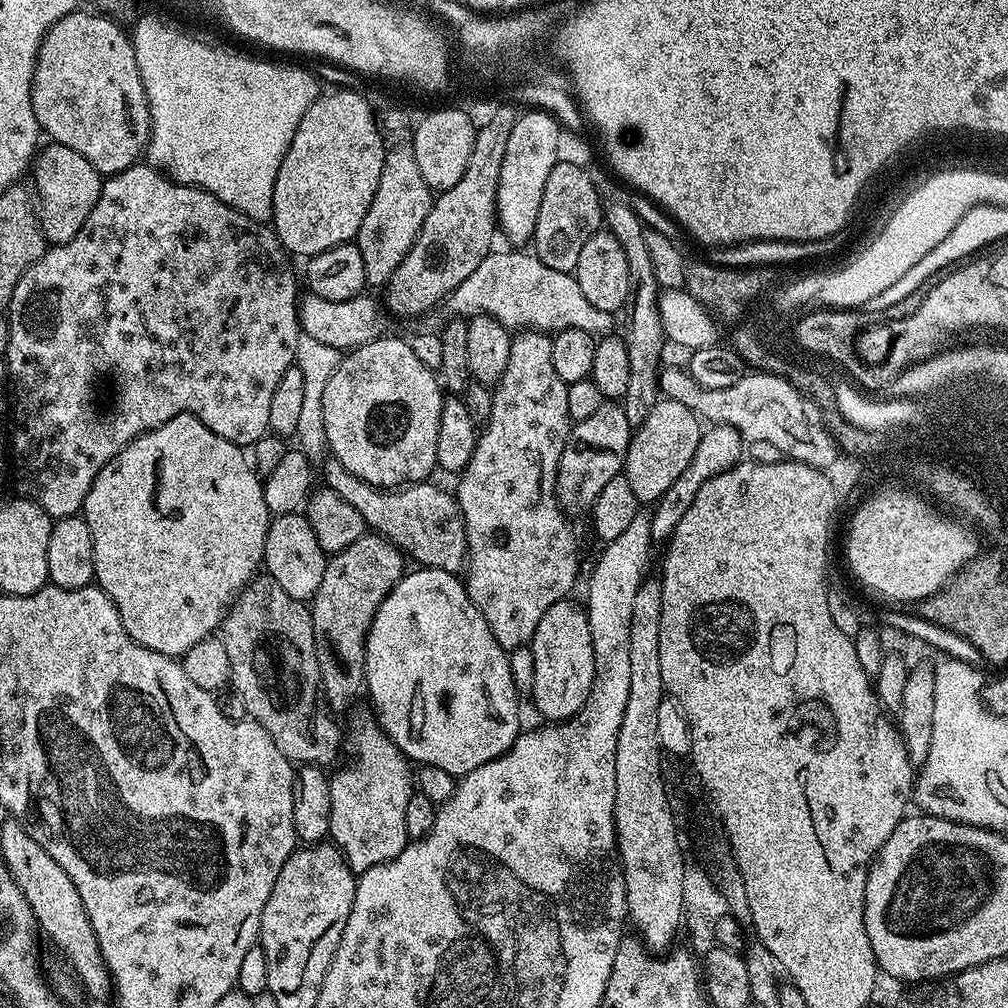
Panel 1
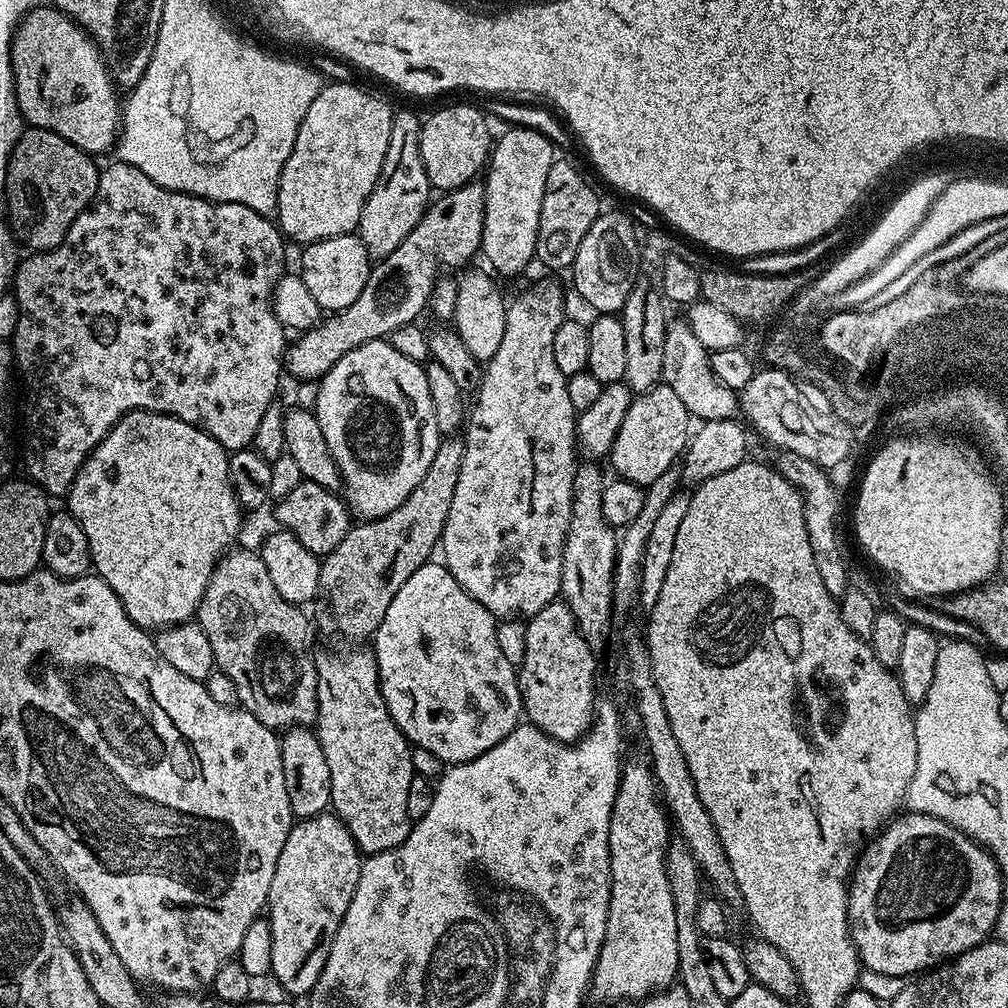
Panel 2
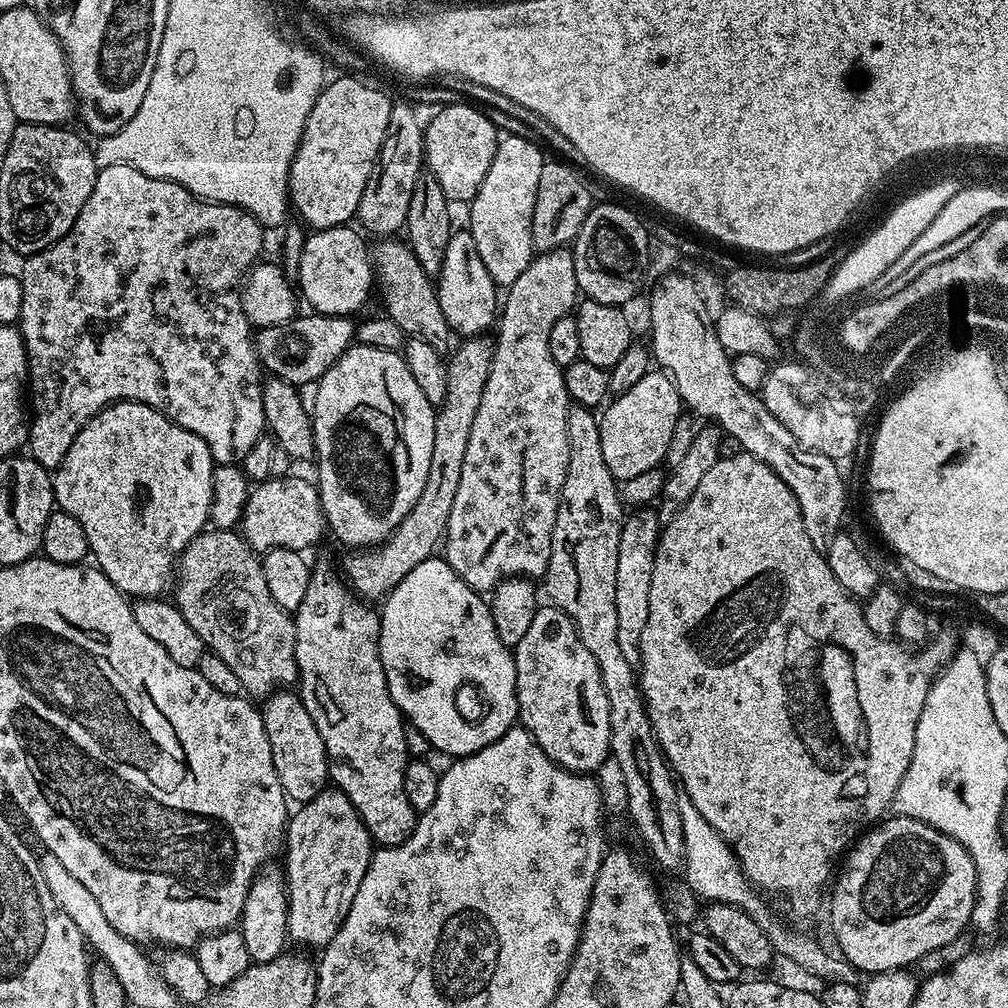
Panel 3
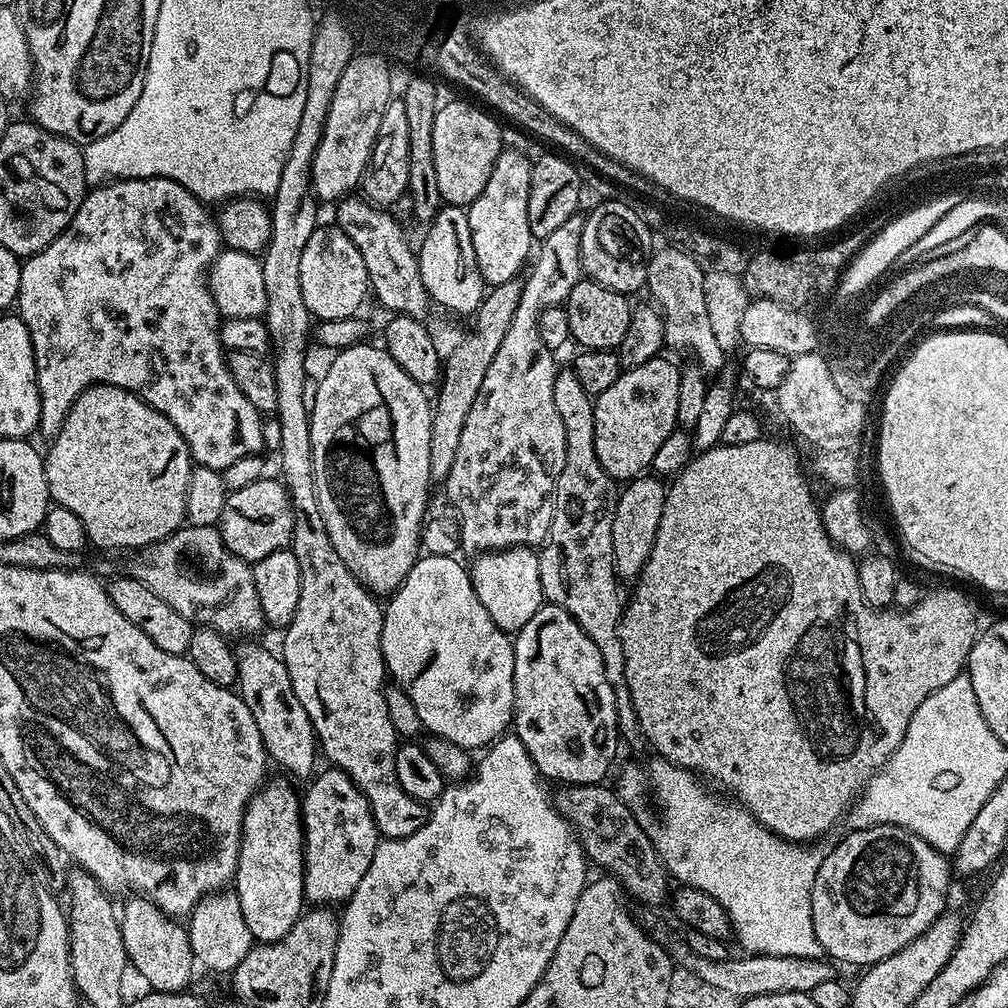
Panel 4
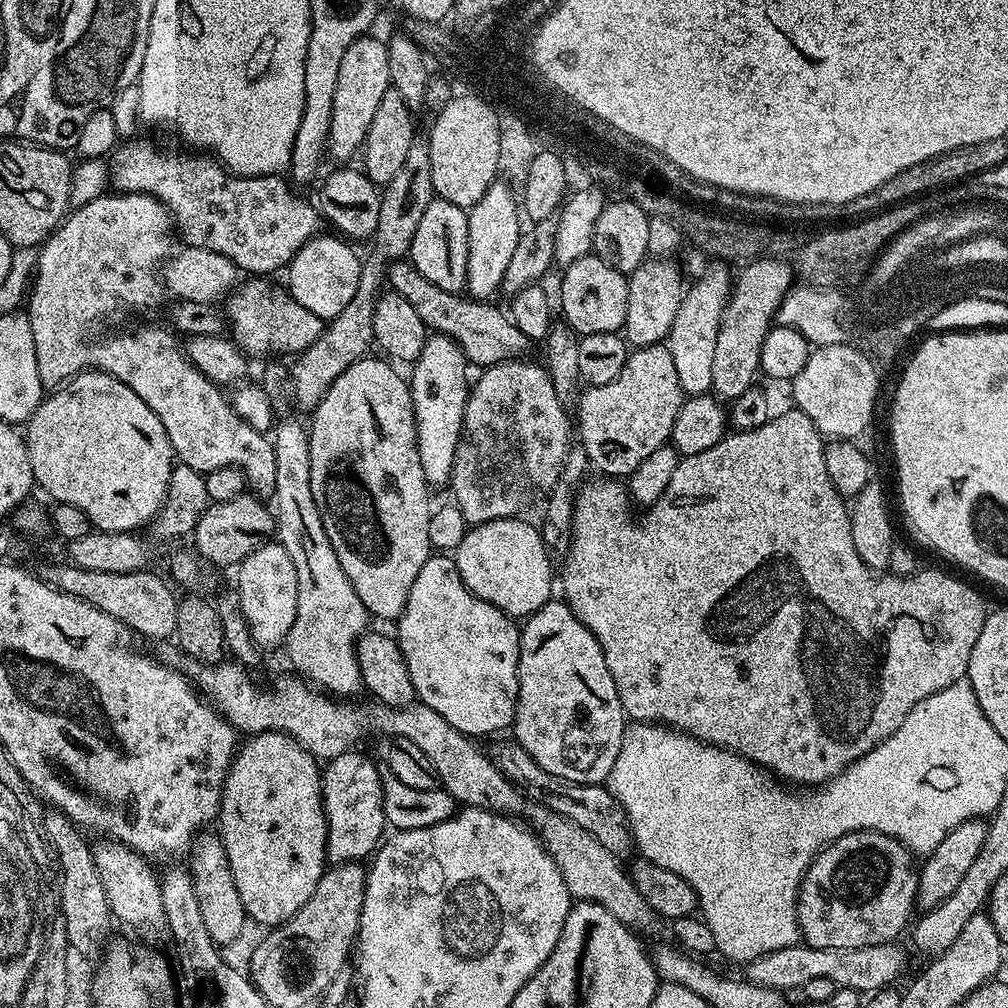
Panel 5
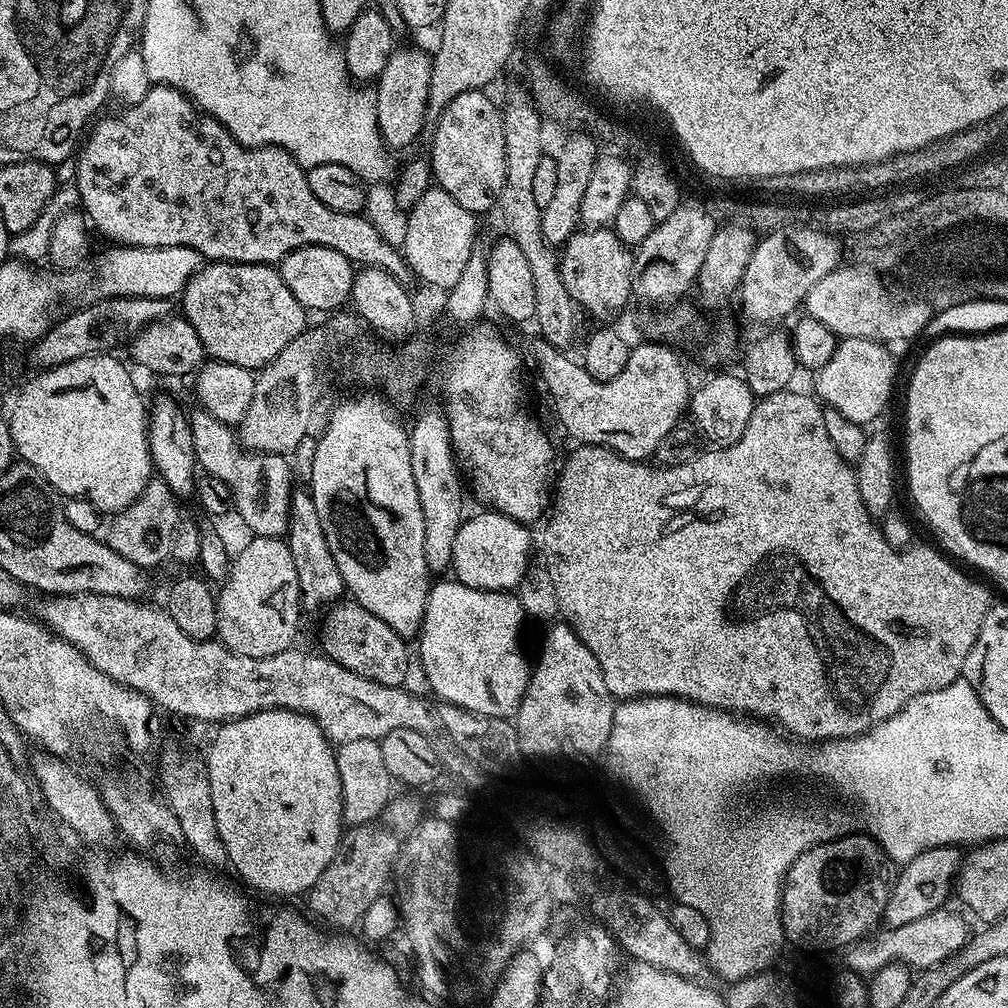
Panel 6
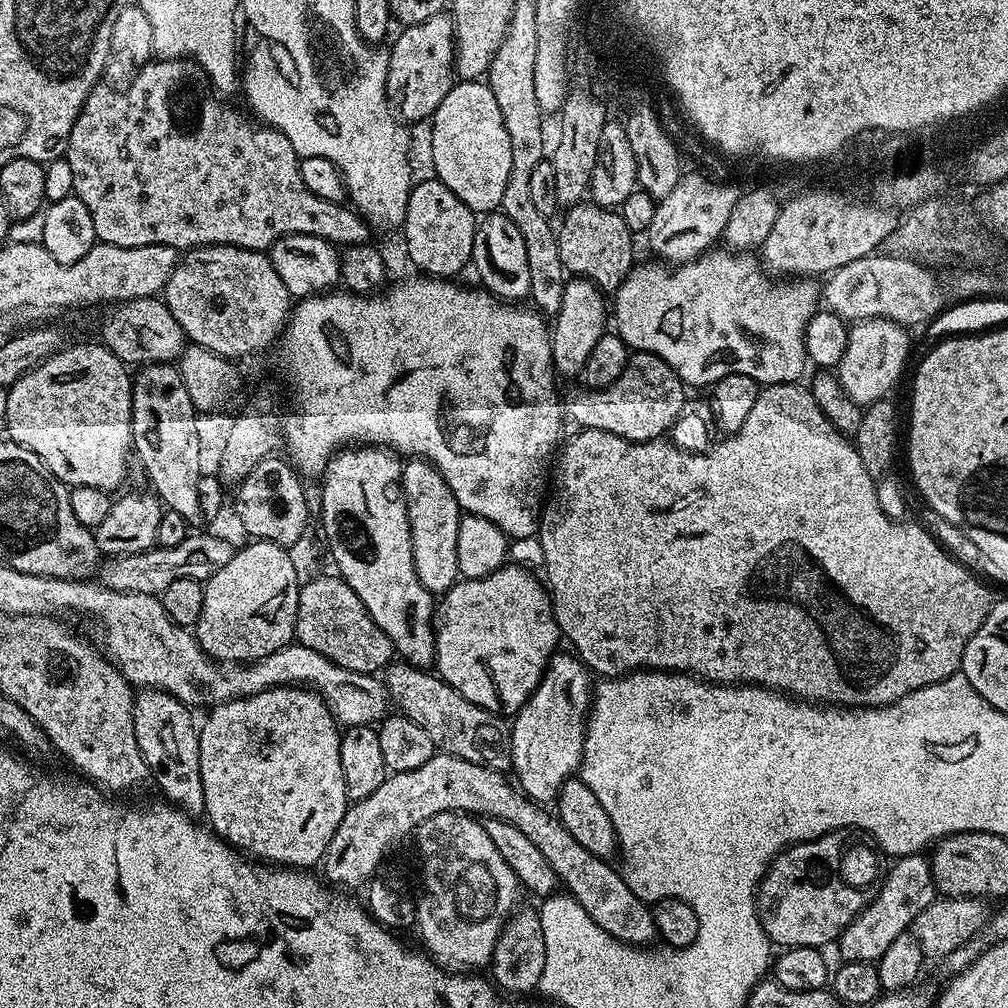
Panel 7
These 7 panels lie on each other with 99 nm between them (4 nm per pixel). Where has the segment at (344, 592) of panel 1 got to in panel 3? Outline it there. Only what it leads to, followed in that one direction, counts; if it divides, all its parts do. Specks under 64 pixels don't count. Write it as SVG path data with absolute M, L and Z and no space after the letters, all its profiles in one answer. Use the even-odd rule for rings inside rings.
M491 335L470 336L459 341L456 353L447 357L448 377L446 398L436 408L434 422L434 454L430 454L430 474L426 486L422 486L422 498L402 518L398 527L382 544L363 550L352 550L344 560L342 576L357 596L368 602L383 601L418 562L433 559L432 552L441 547L448 531L450 506L454 506L454 494L458 494L458 478L462 478L462 461L466 458L466 442L470 442L470 430L474 430L474 418L482 402L482 390L486 390L486 378L492 365L494 340Z

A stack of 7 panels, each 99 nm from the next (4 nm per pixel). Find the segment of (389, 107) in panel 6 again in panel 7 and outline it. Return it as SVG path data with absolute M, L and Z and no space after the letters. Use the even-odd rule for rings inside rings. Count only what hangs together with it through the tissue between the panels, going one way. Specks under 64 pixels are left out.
M441 14L426 18L421 24L410 24L403 29L404 33L393 42L388 52L388 99L391 107L398 113L399 119L427 121L436 113L442 98L454 83L454 61L456 59L456 33L452 30L452 21Z

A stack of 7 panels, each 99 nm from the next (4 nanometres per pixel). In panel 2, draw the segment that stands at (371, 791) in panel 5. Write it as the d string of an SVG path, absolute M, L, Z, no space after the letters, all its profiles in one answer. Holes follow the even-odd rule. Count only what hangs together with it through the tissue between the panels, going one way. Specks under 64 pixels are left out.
M331 811L297 819L293 823L286 846L282 846L282 854L278 854L278 866L274 866L266 905L266 919L270 926L271 975L276 976L277 982L289 992L289 997L307 997L318 982L322 966L326 966L326 958L330 954L332 939L338 934L338 926L342 926L342 918L346 918L346 910L350 910L354 890L358 890L361 863L362 853L350 830L346 830L344 823Z

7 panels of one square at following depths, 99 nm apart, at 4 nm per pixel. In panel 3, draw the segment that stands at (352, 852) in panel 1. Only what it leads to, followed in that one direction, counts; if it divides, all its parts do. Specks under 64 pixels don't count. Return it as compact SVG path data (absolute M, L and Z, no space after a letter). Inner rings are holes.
M313 567L308 577L306 595L302 598L302 606L296 608L294 619L296 621L294 654L296 655L296 671L298 673L298 695L314 720L314 724L318 728L318 733L322 736L322 742L325 743L325 752L328 755L328 780L331 781L335 787L339 788L342 794L346 794L346 798L350 798L354 810L358 810L358 814L362 818L366 830L372 835L373 841L375 841L377 845L387 846L389 844L401 844L402 842L406 842L406 838L410 838L410 834L416 828L418 814L410 806L410 798L406 798L406 786L404 785L405 761L403 759L399 760L392 752L380 752L376 756L376 744L403 745L404 730L406 727L406 721L404 717L401 716L398 706L394 702L394 698L390 698L388 687L386 686L386 674L382 670L379 611L377 611L375 607L369 606L361 597L357 596L351 587L338 575L337 569L335 572L332 568Z

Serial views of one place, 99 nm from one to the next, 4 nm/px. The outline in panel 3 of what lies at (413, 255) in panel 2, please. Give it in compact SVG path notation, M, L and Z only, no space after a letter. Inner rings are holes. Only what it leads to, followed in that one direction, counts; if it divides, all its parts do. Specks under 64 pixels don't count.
M303 314L297 315L295 319L286 324L275 324L274 326L266 326L259 329L255 333L254 343L256 346L256 357L265 369L268 368L273 377L278 380L285 380L297 386L315 385L326 374L326 370L330 370L330 366L334 366L334 362L338 362L338 358L342 358L342 354L346 349L351 348L356 338L357 321L350 316L322 316L319 314Z

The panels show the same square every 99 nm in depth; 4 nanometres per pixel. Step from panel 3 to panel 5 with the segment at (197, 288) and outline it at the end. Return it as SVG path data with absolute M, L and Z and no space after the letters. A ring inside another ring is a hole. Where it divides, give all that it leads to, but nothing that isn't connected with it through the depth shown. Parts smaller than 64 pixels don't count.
M113 191L67 213L60 227L39 249L40 257L26 296L26 315L34 333L34 358L38 358L38 378L48 390L55 390L79 372L89 370L105 372L126 382L126 386L130 386L130 390L158 414L179 463L201 474L218 470L218 466L241 468L248 479L248 488L255 495L272 498L278 470L274 466L272 440L248 425L232 408L229 397L220 393L223 391L218 385L192 366L171 327L163 323L140 324L133 332L96 336L103 330L104 323L114 319L119 312L128 312L135 304L140 308L156 304L160 295L165 295L166 289L158 279L157 269L173 255L172 236L174 240L174 225L168 208L156 196L147 196L144 192Z

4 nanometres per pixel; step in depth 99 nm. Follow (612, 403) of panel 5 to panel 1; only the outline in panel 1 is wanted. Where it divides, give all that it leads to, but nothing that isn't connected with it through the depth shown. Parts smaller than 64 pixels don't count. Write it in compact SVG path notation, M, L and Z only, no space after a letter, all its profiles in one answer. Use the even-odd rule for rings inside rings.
M667 398L657 400L654 410L646 414L646 422L635 425L632 441L624 455L623 475L634 490L634 498L644 506L652 506L674 485L682 470L686 470L698 449L702 420L683 402ZM701 424L701 426L700 426Z

